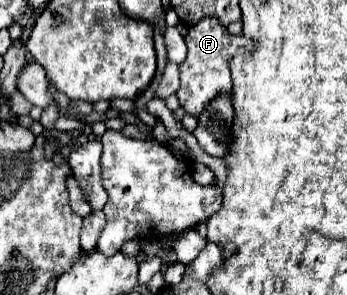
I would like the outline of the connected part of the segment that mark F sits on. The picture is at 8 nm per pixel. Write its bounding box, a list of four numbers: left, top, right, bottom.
[176,18,252,116]

